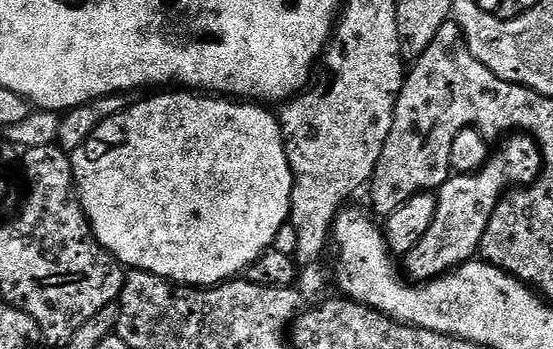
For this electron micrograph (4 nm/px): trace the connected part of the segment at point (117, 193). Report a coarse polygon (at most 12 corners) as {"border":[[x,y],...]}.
{"border":[[156,92],[71,151],[125,268],[239,279],[290,222],[280,119]]}

